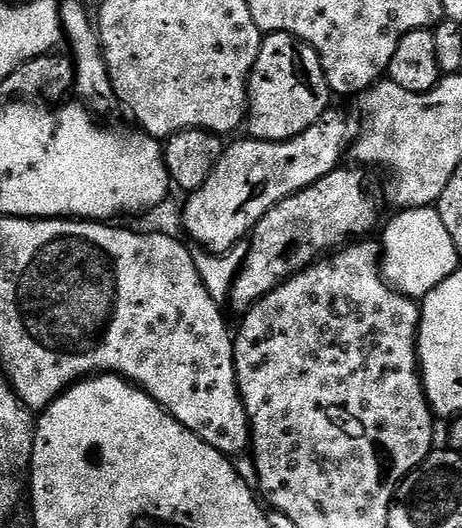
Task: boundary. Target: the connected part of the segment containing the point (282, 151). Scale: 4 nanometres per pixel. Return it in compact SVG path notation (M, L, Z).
M328 109L323 112L323 116L305 133L301 133L292 139L286 139L280 143L269 143L260 139L243 137L240 143L224 146L223 155L217 161L213 173L197 190L190 192L186 196L187 204L183 207L183 227L187 230L186 238L192 244L200 243L202 250L207 253L222 253L229 251L233 247L238 247L250 236L251 232L273 209L275 203L285 201L293 193L313 185L313 181L321 181L329 172L335 170L344 162L343 150L349 147L349 135L347 139L347 119L339 111Z

